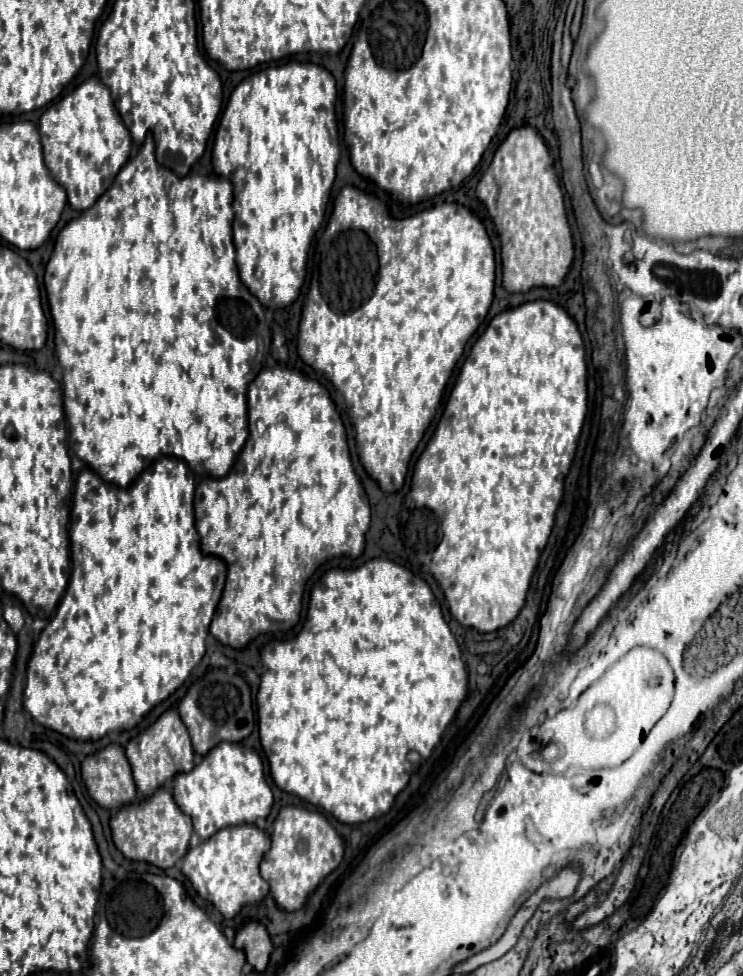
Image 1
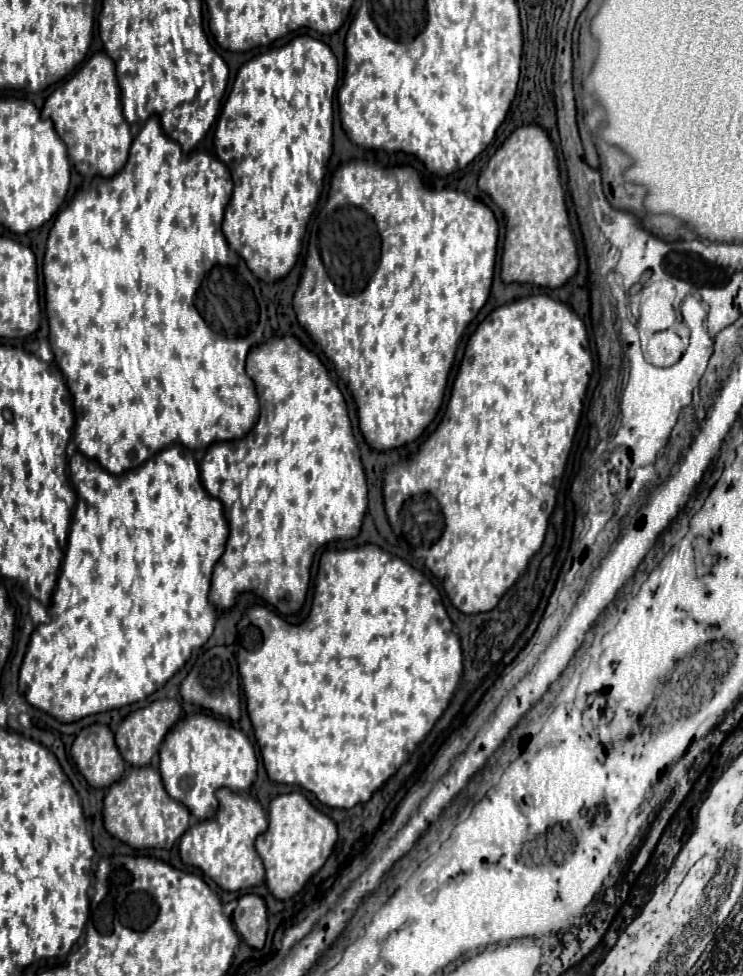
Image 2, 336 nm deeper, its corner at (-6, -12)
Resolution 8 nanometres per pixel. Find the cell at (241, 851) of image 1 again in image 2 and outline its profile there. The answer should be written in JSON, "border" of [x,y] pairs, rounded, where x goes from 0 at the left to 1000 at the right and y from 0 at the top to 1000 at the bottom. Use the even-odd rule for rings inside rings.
{"border":[[[295,807],[289,811],[295,820],[292,834],[281,840],[271,840],[254,846],[241,861],[244,881],[260,889],[268,889],[284,902],[289,902],[300,912],[316,914],[338,910],[357,900],[354,883],[343,871],[343,859],[359,850],[359,836],[354,826],[330,811],[314,811],[308,807]]]}

